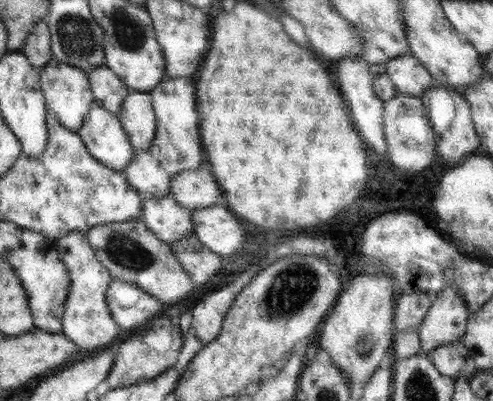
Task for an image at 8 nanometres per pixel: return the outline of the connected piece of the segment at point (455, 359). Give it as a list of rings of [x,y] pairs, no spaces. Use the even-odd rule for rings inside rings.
[[[461,340],[435,348],[427,356],[435,369],[452,379],[459,378],[460,372],[469,378],[477,373],[473,356]]]

